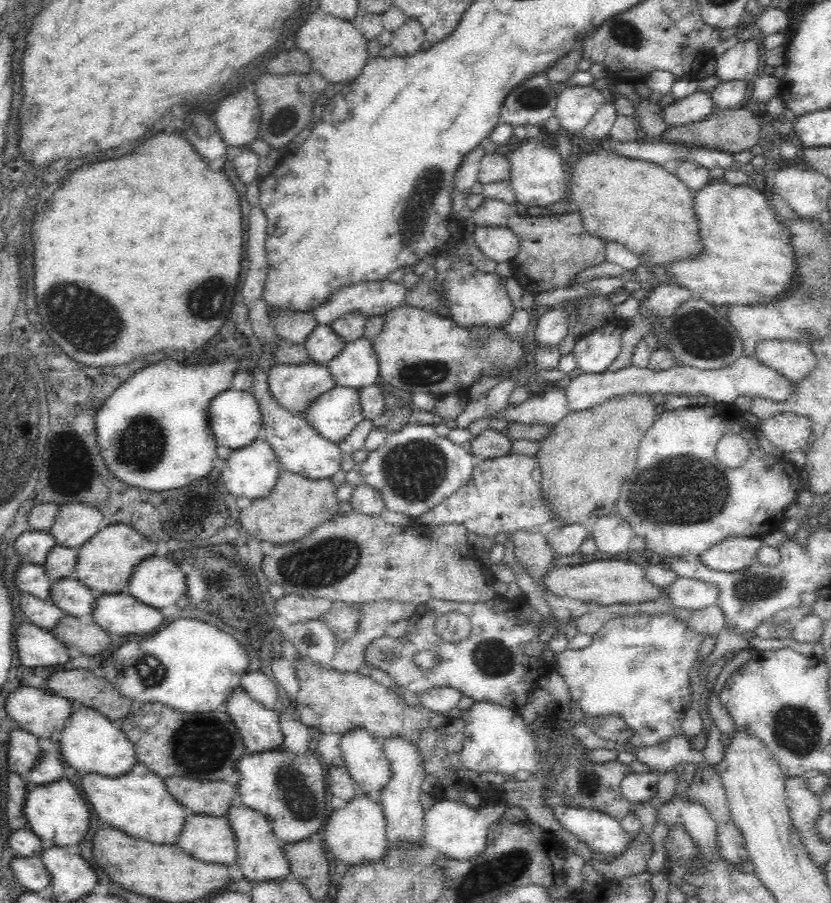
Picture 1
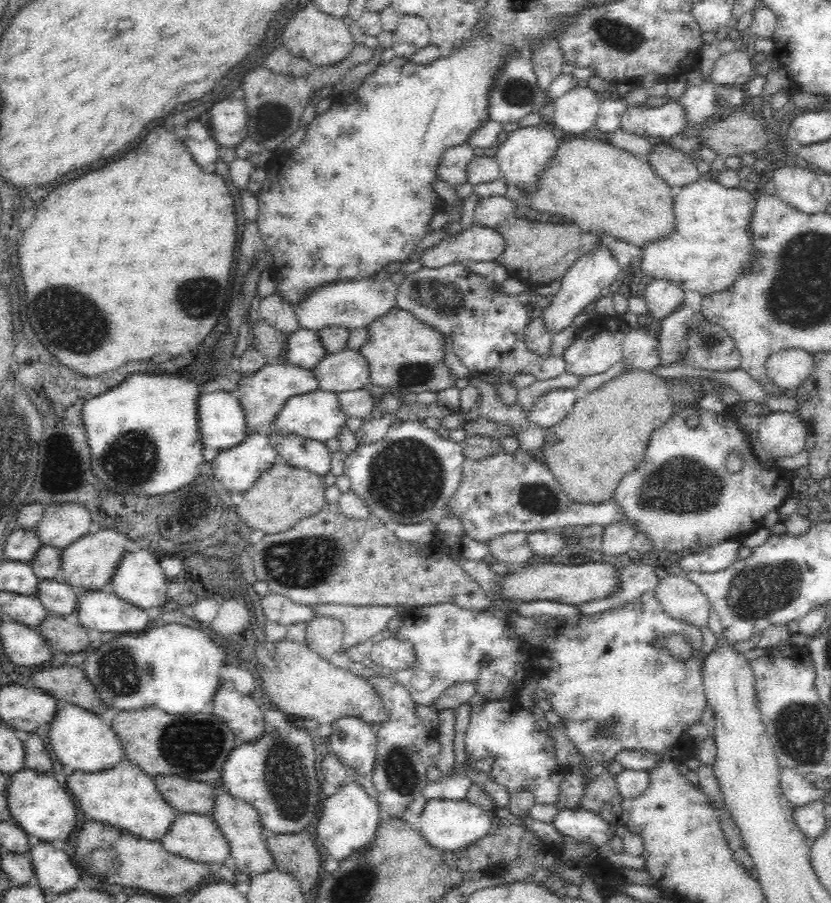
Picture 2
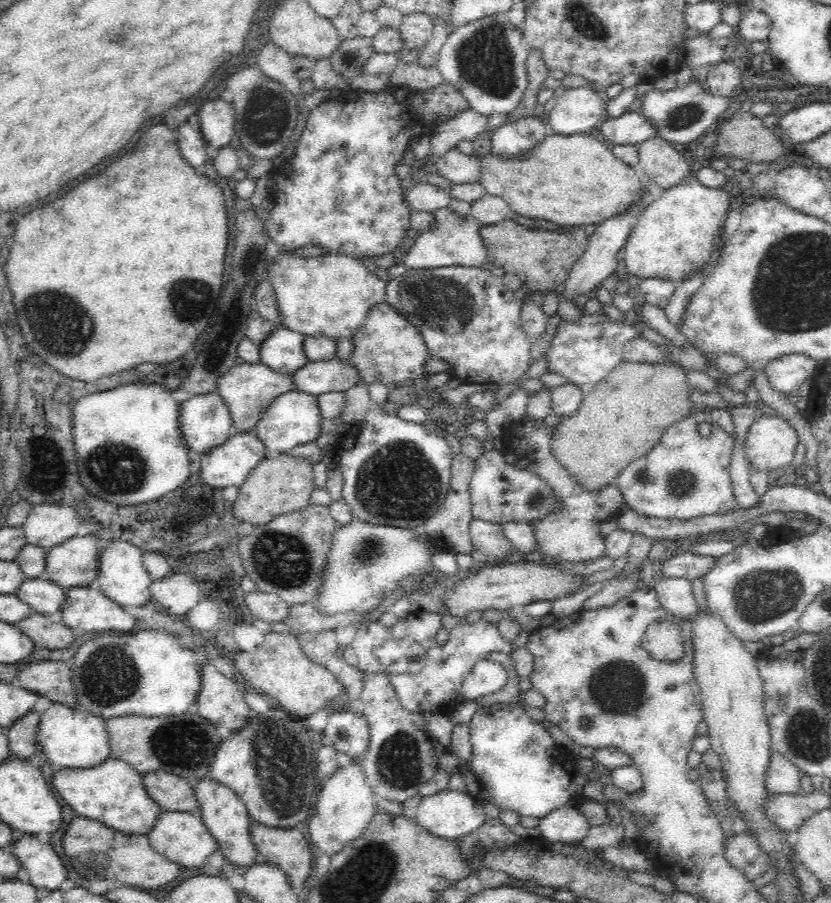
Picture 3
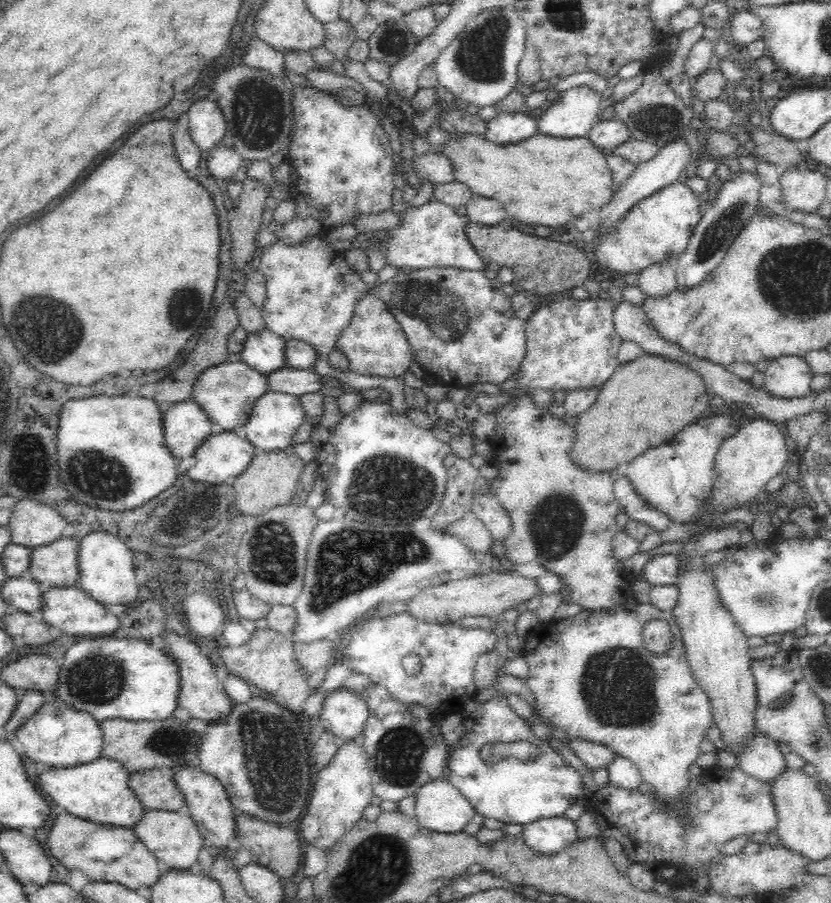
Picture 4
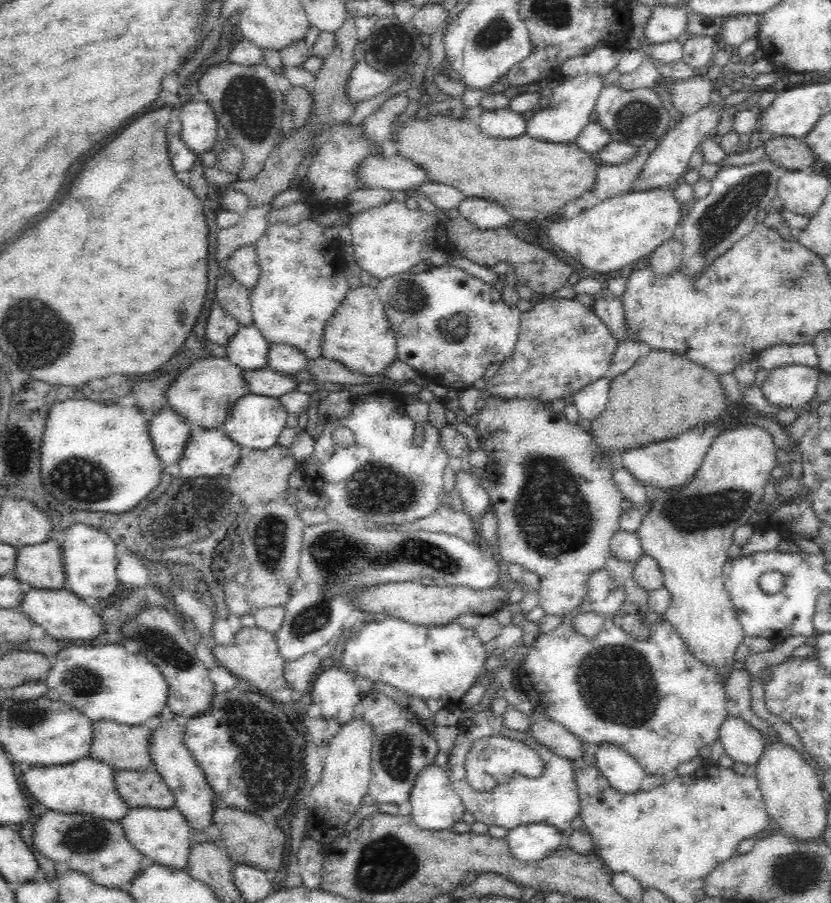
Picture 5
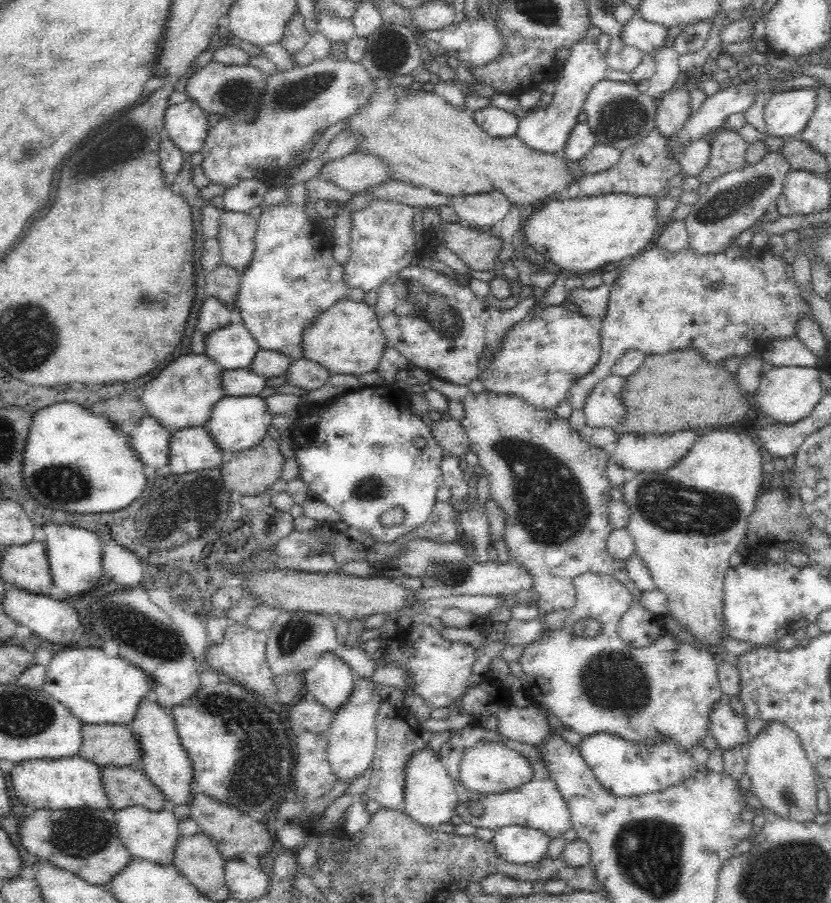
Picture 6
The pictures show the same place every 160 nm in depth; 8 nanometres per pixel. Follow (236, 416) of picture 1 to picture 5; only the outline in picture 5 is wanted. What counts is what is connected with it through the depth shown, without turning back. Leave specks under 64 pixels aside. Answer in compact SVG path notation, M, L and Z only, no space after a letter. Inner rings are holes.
M170 404L163 406L150 422L150 435L158 457L166 465L178 463L192 437L193 424Z

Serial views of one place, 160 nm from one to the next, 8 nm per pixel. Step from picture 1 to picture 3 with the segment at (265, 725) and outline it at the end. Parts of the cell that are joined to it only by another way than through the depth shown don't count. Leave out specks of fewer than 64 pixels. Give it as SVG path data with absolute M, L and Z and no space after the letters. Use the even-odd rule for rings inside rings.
M203 662L202 690L197 713L224 732L238 732L248 724L251 708L245 701L242 683L223 675L210 662Z

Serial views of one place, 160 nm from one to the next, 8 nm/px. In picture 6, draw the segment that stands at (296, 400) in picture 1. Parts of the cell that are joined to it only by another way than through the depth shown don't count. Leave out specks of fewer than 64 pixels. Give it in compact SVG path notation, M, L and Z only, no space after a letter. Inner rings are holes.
M186 354L180 356L178 360L174 360L166 370L162 370L152 382L148 382L142 390L140 390L138 399L144 403L146 407L146 416L156 418L157 422L167 428L167 431L174 432L187 427L203 427L209 422L213 406L224 397L221 386L222 366L214 363L212 359L207 358L204 354Z

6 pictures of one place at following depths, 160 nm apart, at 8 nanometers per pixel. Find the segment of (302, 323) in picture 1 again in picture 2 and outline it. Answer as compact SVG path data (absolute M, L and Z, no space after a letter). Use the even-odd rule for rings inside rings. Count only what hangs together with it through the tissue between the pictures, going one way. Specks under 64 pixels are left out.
M274 294L260 300L260 313L262 321L288 336L300 329L295 308Z

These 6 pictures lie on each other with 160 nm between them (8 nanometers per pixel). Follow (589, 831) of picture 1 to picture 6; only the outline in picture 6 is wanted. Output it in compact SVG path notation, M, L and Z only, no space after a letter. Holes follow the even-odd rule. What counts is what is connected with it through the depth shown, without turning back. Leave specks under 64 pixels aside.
M511 825L500 828L492 838L496 853L514 864L530 864L547 856L549 836L540 830Z

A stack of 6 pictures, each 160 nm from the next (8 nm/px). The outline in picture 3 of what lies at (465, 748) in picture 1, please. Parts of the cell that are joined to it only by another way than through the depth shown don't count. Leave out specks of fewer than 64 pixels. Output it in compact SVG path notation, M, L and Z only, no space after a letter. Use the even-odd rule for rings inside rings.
M494 704L490 706L479 705L474 718L469 722L470 727L470 742L472 744L472 760L462 761L462 764L458 768L458 774L465 778L468 786L468 795L472 798L478 800L479 802L491 801L500 810L512 810L516 812L519 816L546 816L555 809L561 808L566 805L575 805L585 799L583 787L586 784L586 780L583 776L579 775L578 767L576 762L571 758L570 746L564 746L557 744L552 737L552 731L544 728L540 721L534 721L528 714L526 714L525 709L522 706L517 706L516 704Z

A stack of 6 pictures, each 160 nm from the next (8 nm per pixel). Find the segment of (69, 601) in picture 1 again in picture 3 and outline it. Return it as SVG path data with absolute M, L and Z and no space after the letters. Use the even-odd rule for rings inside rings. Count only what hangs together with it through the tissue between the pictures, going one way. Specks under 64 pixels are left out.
M40 577L24 580L16 595L30 604L36 613L45 615L60 612L60 608L66 604L66 590Z

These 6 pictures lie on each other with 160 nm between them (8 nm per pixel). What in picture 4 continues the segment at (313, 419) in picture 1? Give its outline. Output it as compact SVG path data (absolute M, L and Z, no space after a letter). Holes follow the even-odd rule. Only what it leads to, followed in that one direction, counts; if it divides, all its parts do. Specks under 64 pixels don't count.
M271 390L266 392L262 398L258 398L258 402L254 404L253 414L241 432L258 451L284 450L294 442L294 436L305 420L308 420L308 416L304 410L304 405L302 405L302 399L298 395Z

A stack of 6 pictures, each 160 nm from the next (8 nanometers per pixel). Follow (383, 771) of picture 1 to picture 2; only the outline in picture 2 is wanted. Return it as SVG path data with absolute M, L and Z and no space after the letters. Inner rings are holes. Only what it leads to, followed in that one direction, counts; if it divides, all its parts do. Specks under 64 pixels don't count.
M350 716L341 718L331 725L331 734L325 742L329 751L354 774L365 781L372 776L378 741L367 722Z

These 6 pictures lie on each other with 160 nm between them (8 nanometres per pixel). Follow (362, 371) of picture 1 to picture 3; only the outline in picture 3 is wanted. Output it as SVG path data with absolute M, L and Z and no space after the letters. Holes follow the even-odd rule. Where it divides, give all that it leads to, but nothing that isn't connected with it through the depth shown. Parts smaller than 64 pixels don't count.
M338 357L310 361L292 373L292 377L296 390L315 395L345 391L362 381L362 375L352 359Z

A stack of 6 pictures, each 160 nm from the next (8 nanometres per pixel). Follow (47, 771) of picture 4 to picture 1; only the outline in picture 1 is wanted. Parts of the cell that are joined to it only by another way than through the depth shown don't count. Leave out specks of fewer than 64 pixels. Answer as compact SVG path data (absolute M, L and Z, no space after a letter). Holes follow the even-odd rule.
M144 764L122 777L106 777L88 773L80 782L86 800L104 824L130 837L142 838L154 844L174 844L179 841L188 818L185 807L167 790L165 780L151 772Z

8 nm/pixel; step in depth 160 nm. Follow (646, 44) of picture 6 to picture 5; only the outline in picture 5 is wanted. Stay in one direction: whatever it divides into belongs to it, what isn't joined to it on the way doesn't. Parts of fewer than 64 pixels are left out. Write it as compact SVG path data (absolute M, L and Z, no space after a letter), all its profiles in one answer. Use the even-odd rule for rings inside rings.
M683 4L660 5L652 10L644 28L648 42L661 43L682 39L688 28L688 10Z

